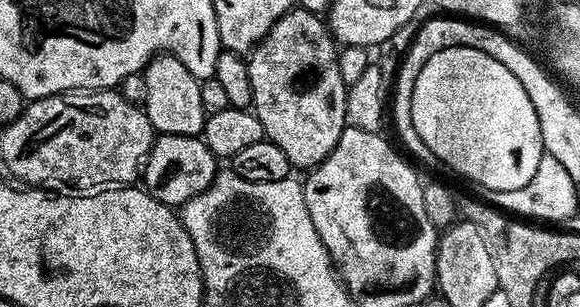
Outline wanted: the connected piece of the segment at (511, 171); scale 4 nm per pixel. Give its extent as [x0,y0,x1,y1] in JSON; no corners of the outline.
[412,46,545,191]

